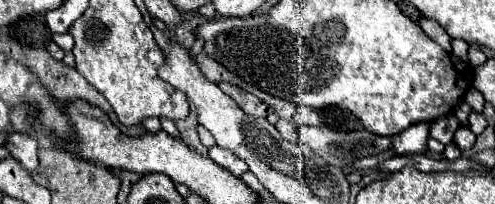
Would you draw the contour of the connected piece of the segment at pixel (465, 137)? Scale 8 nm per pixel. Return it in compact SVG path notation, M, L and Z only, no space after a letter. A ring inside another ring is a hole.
M459 126L459 130L455 132L455 144L461 148L461 150L467 150L467 148L471 148L473 144L475 144L475 134L469 130L469 128L465 128L465 126Z

